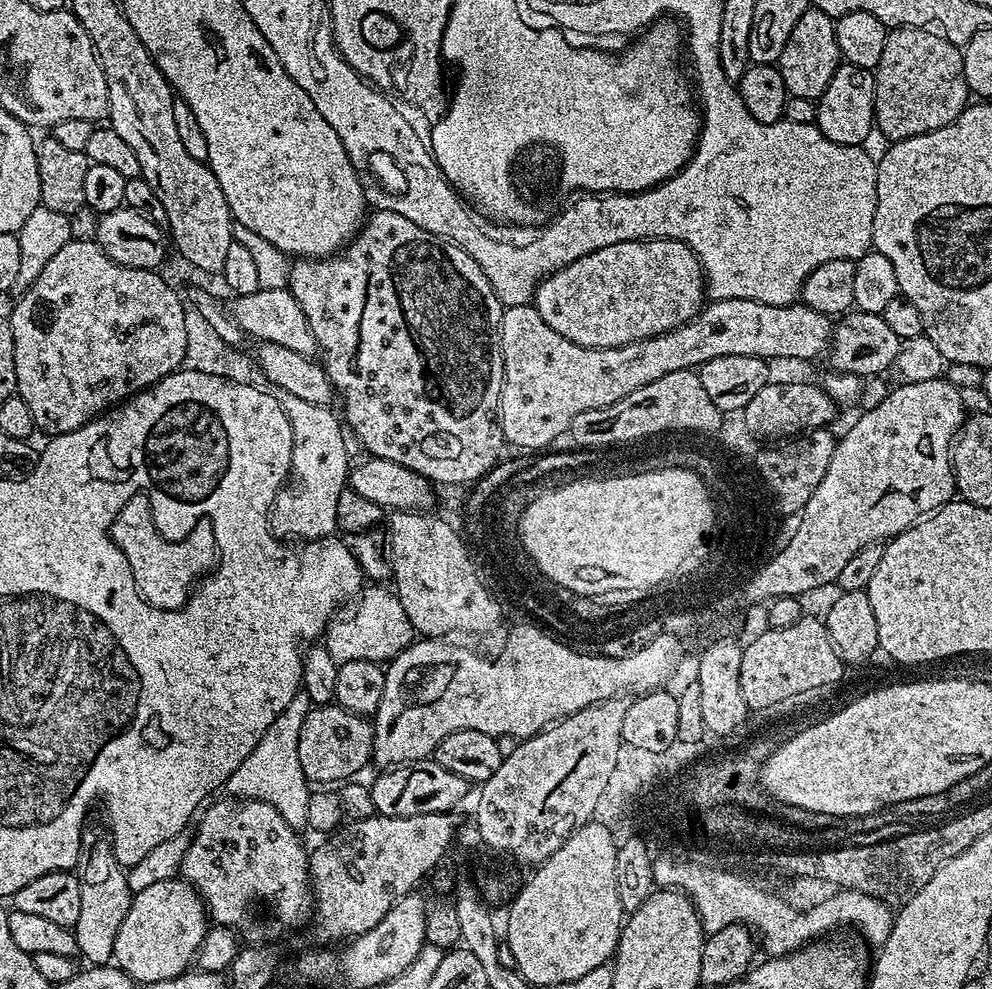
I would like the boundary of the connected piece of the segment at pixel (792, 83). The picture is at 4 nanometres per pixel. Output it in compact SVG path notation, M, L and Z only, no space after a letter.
M808 7L802 14L802 18L798 18L794 30L790 30L790 39L786 42L786 47L782 49L778 61L782 82L789 96L819 100L841 63L842 57L836 37L836 20L822 10Z

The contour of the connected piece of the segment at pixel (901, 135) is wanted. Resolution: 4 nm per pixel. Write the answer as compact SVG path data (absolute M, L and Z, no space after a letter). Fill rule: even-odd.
M901 26L891 29L886 42L882 46L882 58L874 70L874 75L876 78L876 118L874 124L878 132L881 132L886 138L885 141L888 142L914 138L915 136L921 136L927 132L933 132L939 128L950 126L950 122L954 122L954 118L958 118L958 114L962 114L970 103L970 93L968 91L968 83L966 82L966 74L964 73L963 51L957 45L946 42L946 38L942 38L938 34L930 34L925 28L906 28Z

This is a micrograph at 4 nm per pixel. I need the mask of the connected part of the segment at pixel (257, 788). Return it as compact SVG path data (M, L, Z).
M303 690L296 692L294 698L290 698L290 706L274 718L262 742L250 750L250 758L246 758L246 762L230 774L226 785L229 797L261 800L274 806L274 810L278 810L278 814L282 814L284 821L294 830L303 829L308 822L310 781L302 774L302 762L298 762L298 738L302 734L302 722L306 722L309 707L308 693Z

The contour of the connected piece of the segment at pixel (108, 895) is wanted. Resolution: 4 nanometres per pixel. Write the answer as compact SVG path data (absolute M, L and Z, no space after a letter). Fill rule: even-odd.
M95 845L83 857L78 868L80 889L82 890L82 906L75 926L76 951L88 959L92 966L104 966L112 960L114 954L114 938L118 938L118 926L122 926L122 918L126 918L126 910L130 910L130 902L134 893L128 885L128 873L116 860L116 853L109 847Z

